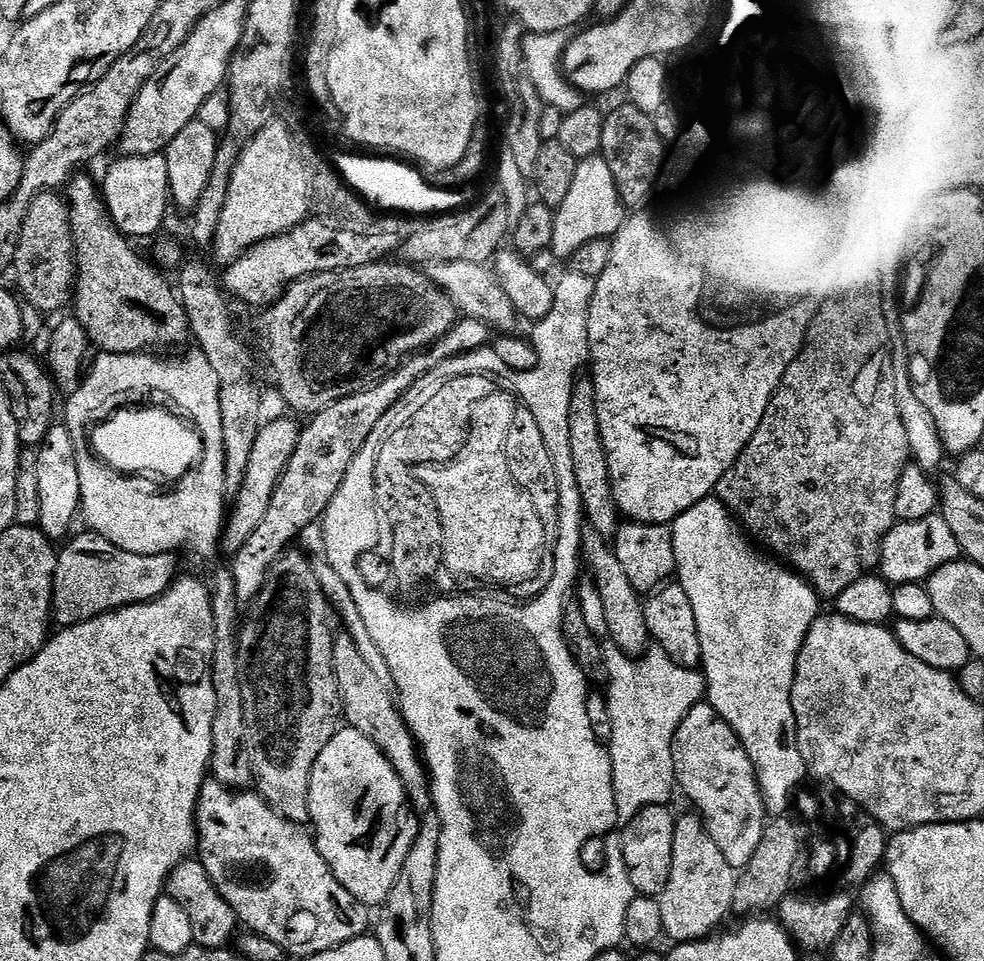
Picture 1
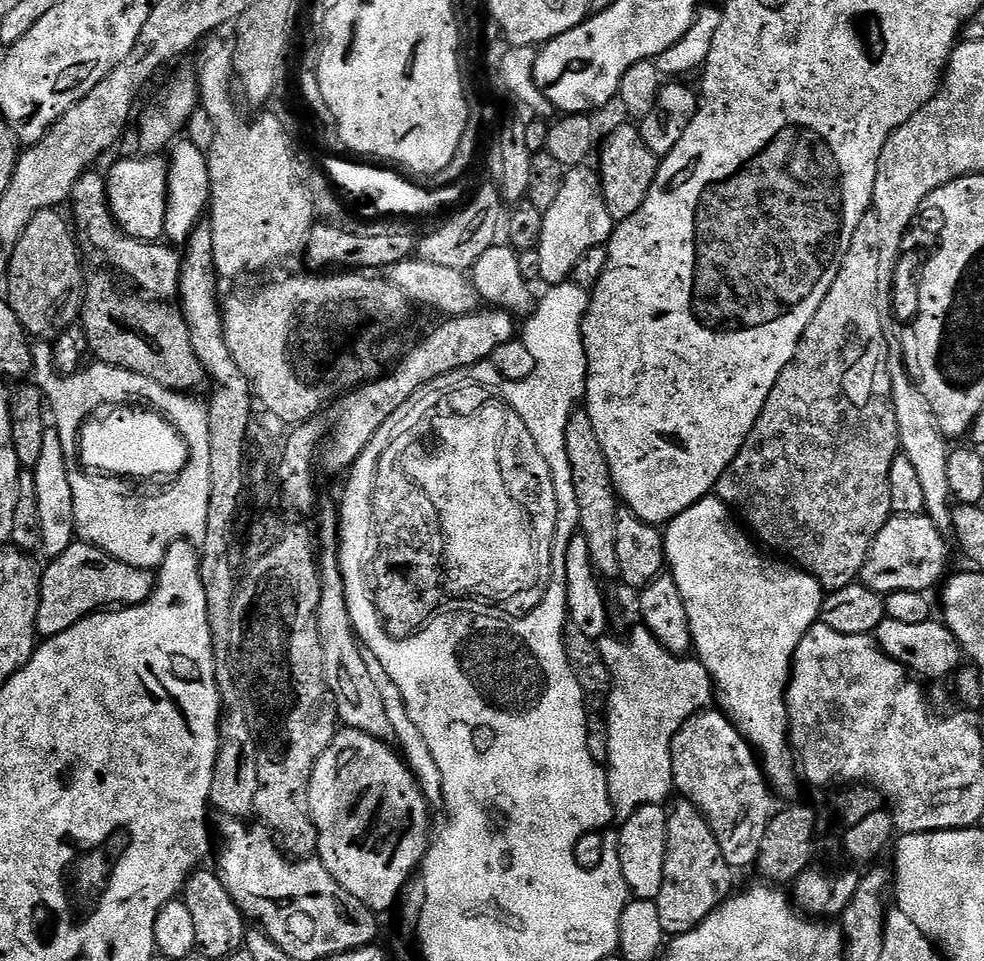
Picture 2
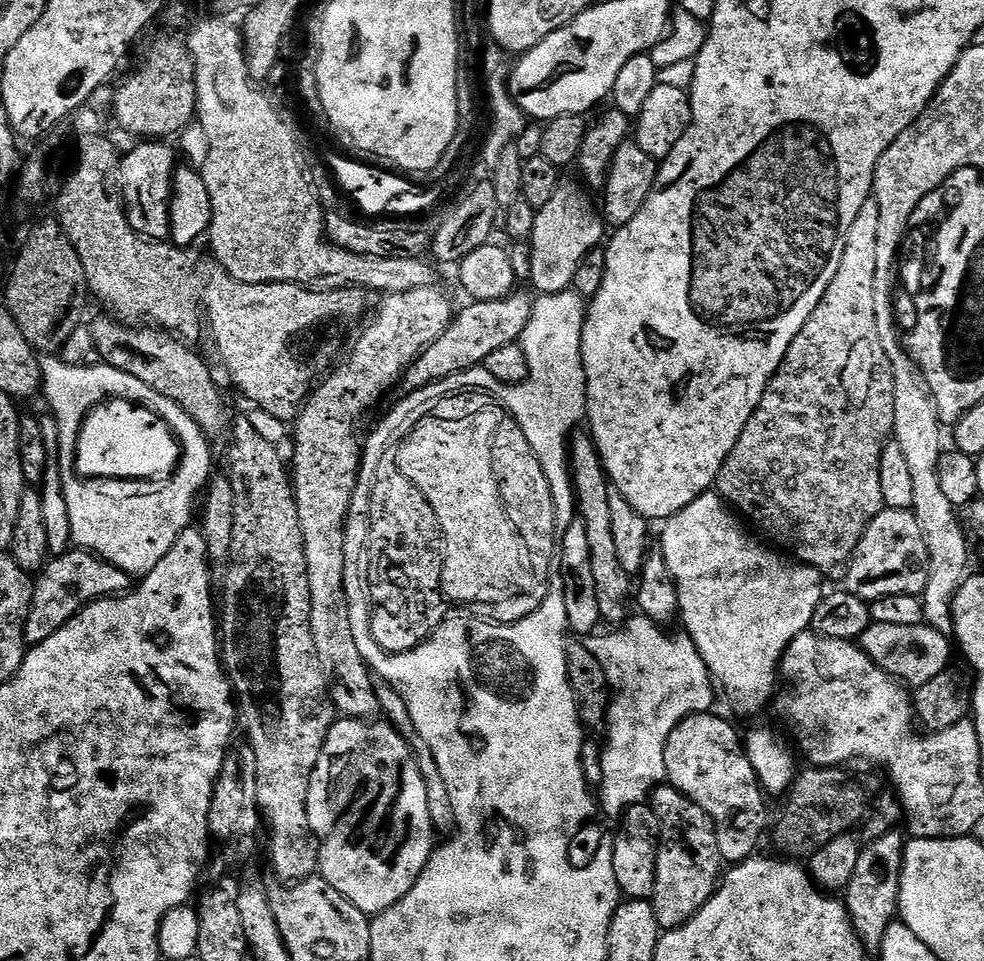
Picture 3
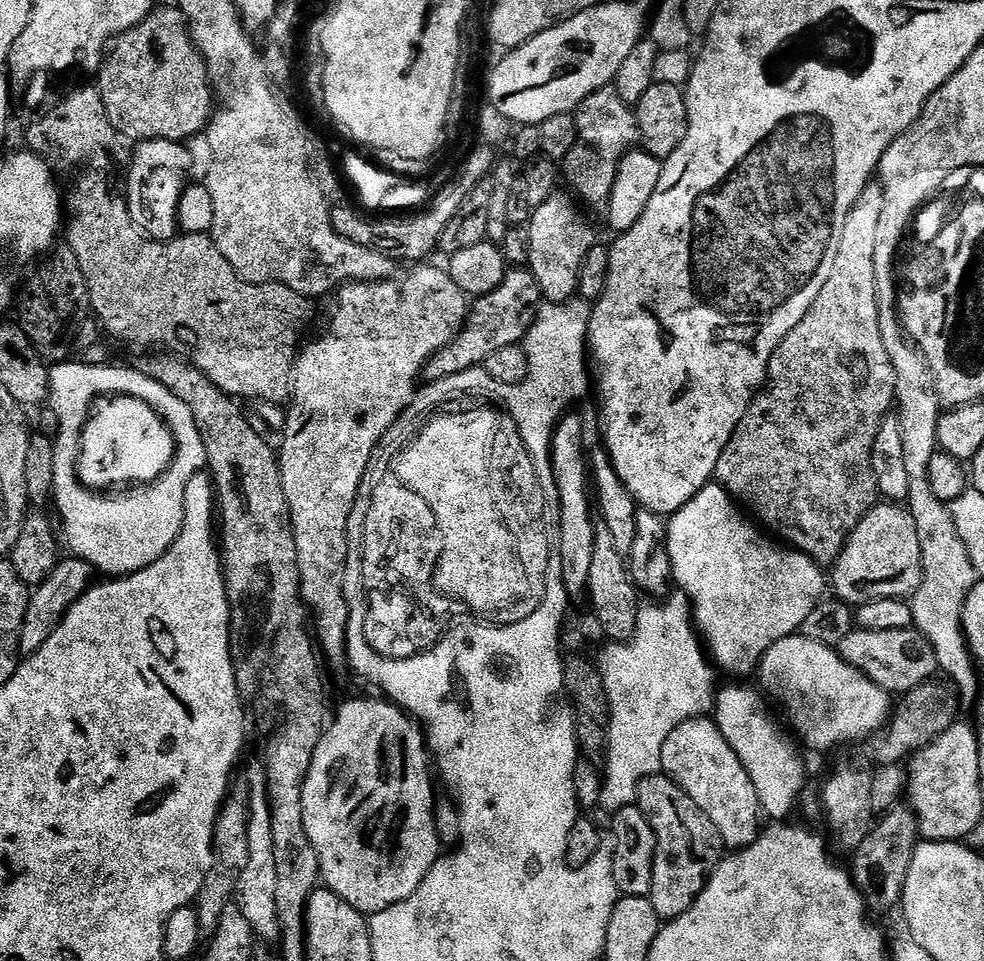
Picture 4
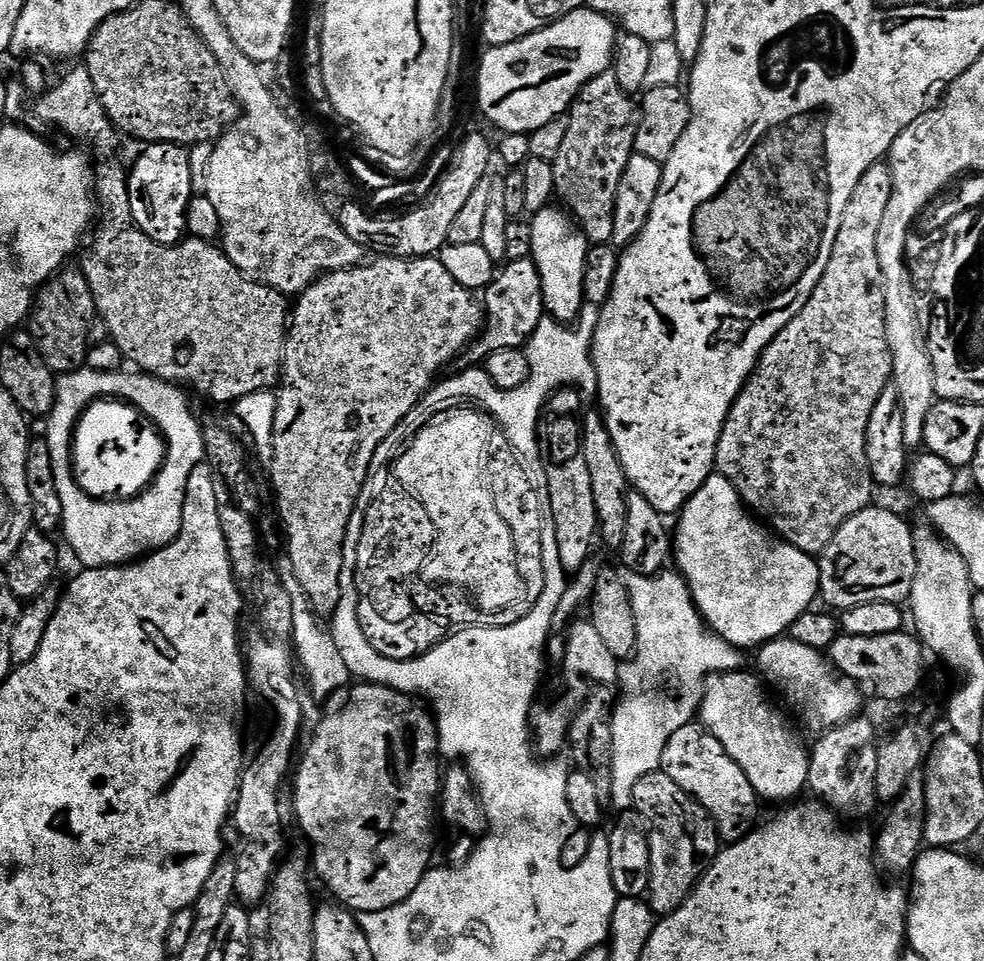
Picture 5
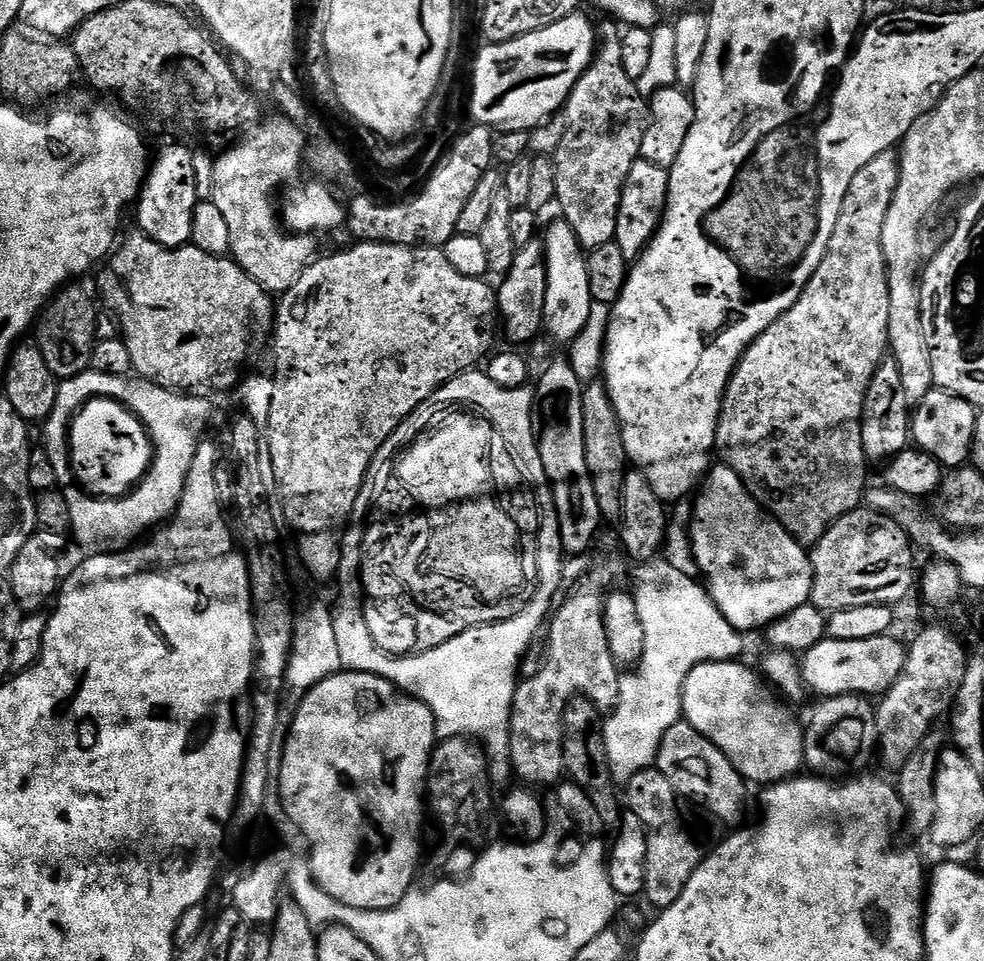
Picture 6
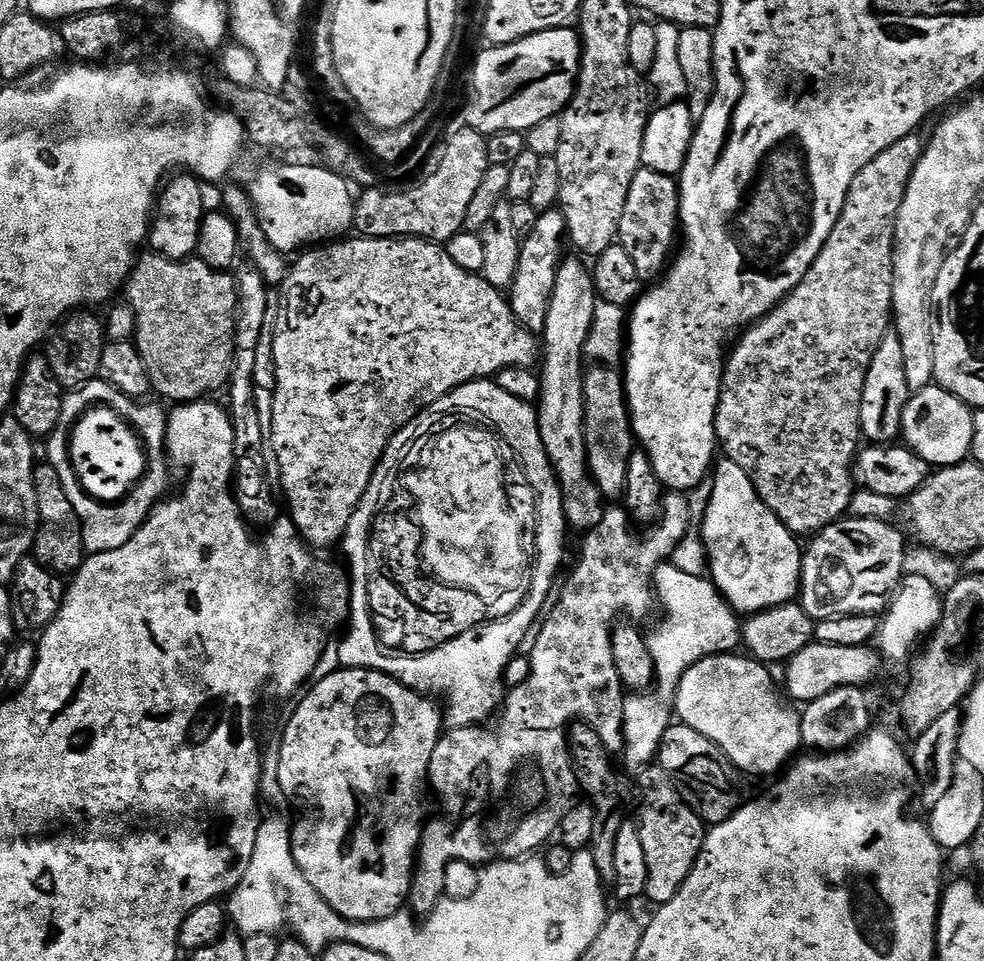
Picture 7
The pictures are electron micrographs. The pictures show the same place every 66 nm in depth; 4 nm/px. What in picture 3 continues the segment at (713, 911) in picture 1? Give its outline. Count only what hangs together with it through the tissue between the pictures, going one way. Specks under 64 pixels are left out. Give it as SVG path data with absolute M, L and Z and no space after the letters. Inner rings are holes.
M665 782L652 791L650 803L658 825L658 847L656 849L656 881L654 882L654 894L651 904L654 914L657 915L658 926L662 930L671 930L690 922L706 902L720 886L722 873L725 871L726 862L720 856L718 850L718 838L716 827L712 825L712 819L686 794L682 794L677 788Z

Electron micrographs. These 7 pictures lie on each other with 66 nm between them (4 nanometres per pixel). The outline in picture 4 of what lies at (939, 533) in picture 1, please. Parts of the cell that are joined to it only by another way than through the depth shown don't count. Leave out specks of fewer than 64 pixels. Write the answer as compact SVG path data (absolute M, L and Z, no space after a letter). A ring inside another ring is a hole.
M880 502L875 508L861 518L858 526L848 536L840 557L831 565L830 588L835 599L845 604L859 606L868 600L894 598L902 600L911 598L922 582L922 546L918 546L918 526L914 526L914 518L908 513L907 507L896 502Z

